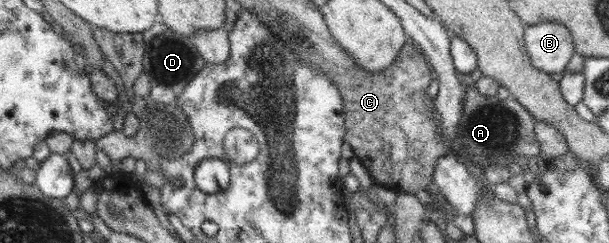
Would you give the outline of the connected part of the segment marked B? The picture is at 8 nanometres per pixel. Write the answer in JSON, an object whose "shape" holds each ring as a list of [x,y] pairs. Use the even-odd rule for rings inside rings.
{"shape":[[[560,23],[525,24],[524,40],[531,63],[548,74],[564,73],[576,52],[571,32]]]}

